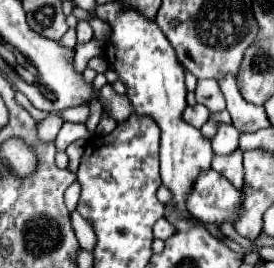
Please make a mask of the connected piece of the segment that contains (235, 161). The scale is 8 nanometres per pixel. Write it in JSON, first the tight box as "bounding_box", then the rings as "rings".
{"bounding_box":[213,149,243,189],"rings":[[[237,149],[235,153],[227,155],[227,157],[213,157],[213,165],[215,171],[219,171],[223,177],[227,177],[237,189],[243,187],[243,163],[241,163],[241,149]]]}

